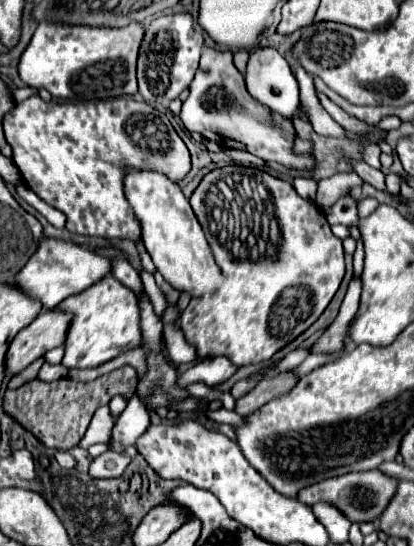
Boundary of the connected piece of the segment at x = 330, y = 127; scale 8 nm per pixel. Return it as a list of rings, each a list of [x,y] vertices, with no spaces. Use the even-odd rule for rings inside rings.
[[[299,67],[297,73],[295,73],[297,81],[299,81],[299,87],[301,87],[301,109],[305,111],[309,123],[313,125],[315,133],[319,135],[325,135],[325,137],[339,137],[339,139],[347,139],[345,135],[345,129],[341,125],[337,125],[331,115],[323,109],[319,97],[317,97],[317,91],[313,87],[313,77],[311,75],[305,75],[305,71]]]

